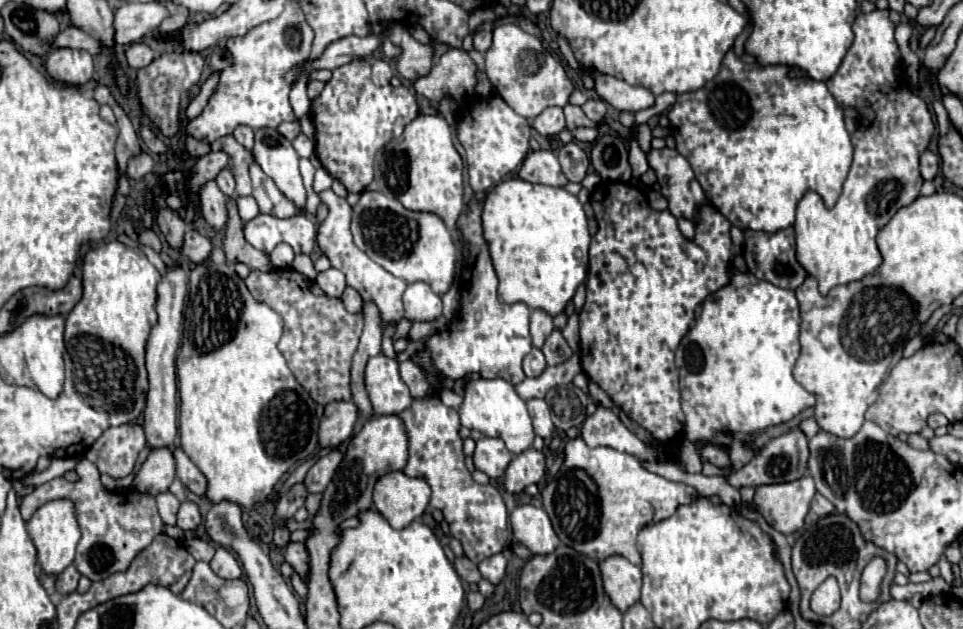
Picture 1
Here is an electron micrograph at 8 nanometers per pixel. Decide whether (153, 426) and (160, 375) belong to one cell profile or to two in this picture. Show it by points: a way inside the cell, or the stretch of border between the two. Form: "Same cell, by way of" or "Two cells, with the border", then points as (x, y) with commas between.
Same cell, by way of (156, 401)

